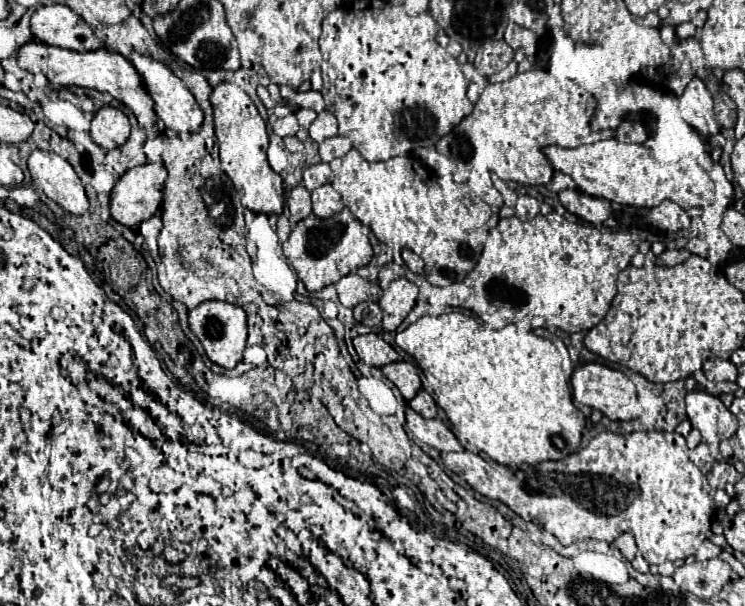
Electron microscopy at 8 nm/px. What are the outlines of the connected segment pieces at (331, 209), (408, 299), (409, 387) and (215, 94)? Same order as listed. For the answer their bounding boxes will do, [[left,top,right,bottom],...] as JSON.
[[312,183,342,217],[378,277,418,331],[382,361,422,401],[208,83,284,215]]

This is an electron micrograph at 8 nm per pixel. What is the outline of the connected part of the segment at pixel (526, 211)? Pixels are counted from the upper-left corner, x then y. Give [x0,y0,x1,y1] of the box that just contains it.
[514,195,540,219]

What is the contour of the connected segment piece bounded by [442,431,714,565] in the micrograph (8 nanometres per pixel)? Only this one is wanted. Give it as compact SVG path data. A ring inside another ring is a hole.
M612 431L598 433L588 447L578 453L570 453L560 461L542 461L536 465L536 475L530 467L520 469L520 477L512 471L500 473L478 453L446 453L442 465L466 481L476 493L486 499L496 499L510 507L524 521L544 527L552 533L560 545L578 543L584 539L598 539L612 543L622 535L622 531L632 531L640 555L650 565L660 565L664 561L686 559L696 553L702 539L706 539L714 517L712 489L706 475L688 459L688 447L680 433L668 431L634 431L628 435L616 435Z

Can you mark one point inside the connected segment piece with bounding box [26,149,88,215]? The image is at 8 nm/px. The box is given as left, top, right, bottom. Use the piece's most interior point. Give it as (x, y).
(51, 173)

